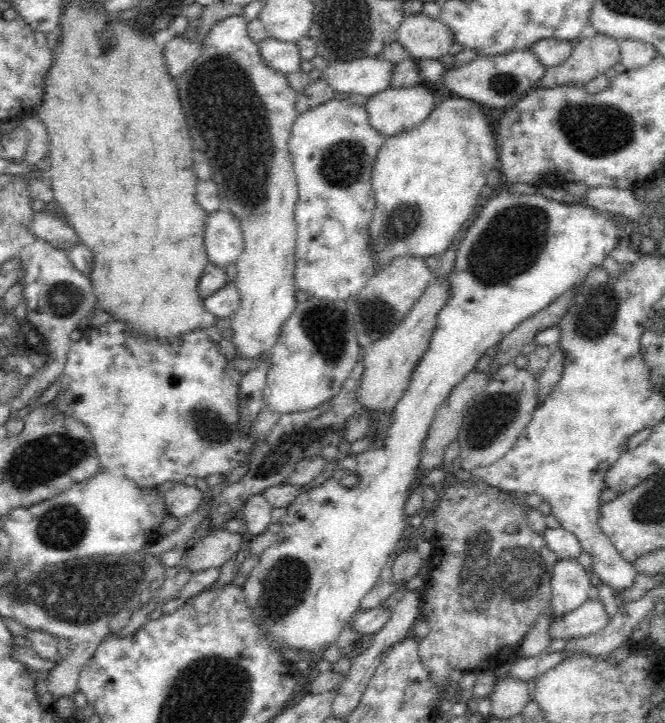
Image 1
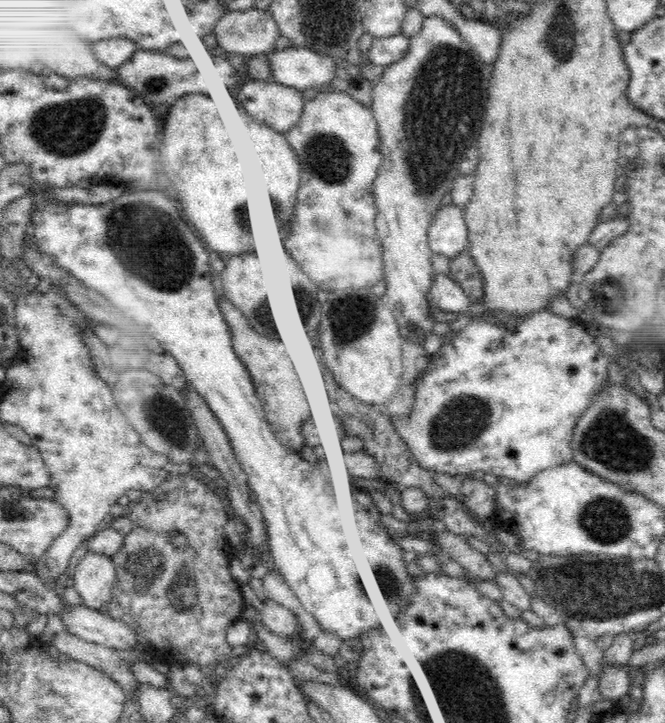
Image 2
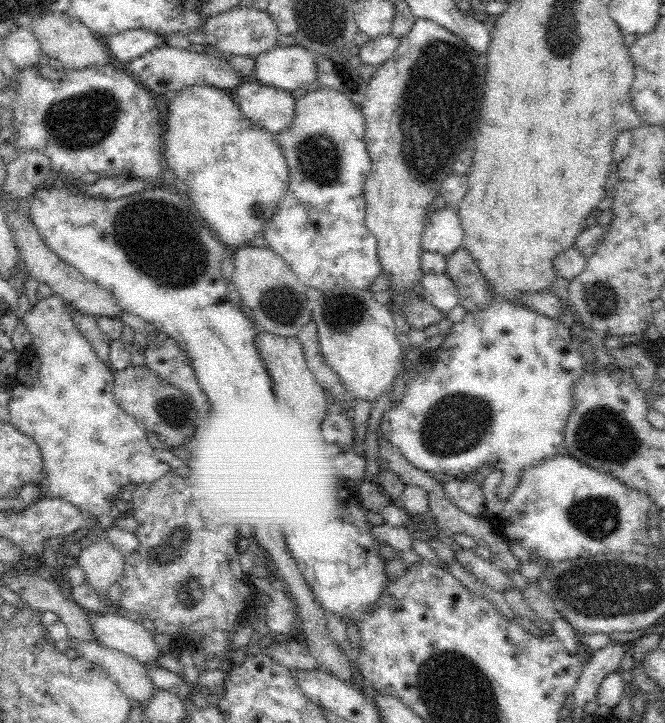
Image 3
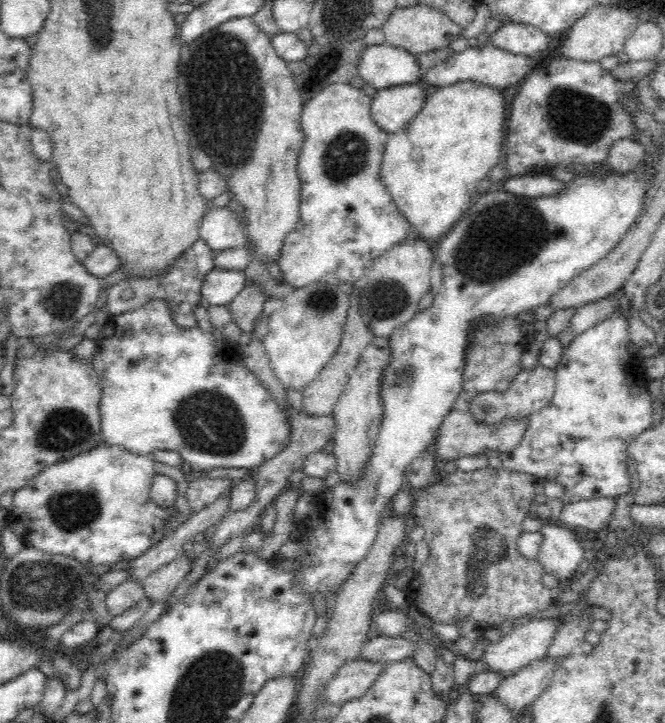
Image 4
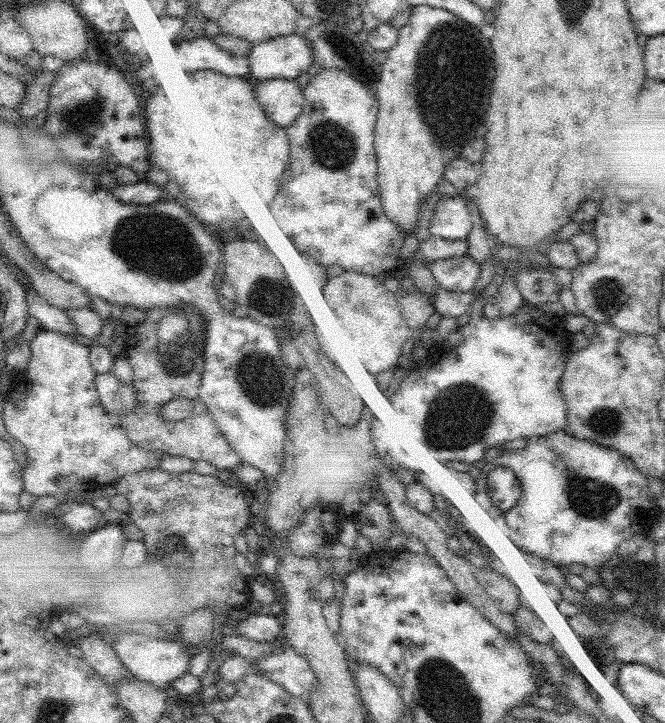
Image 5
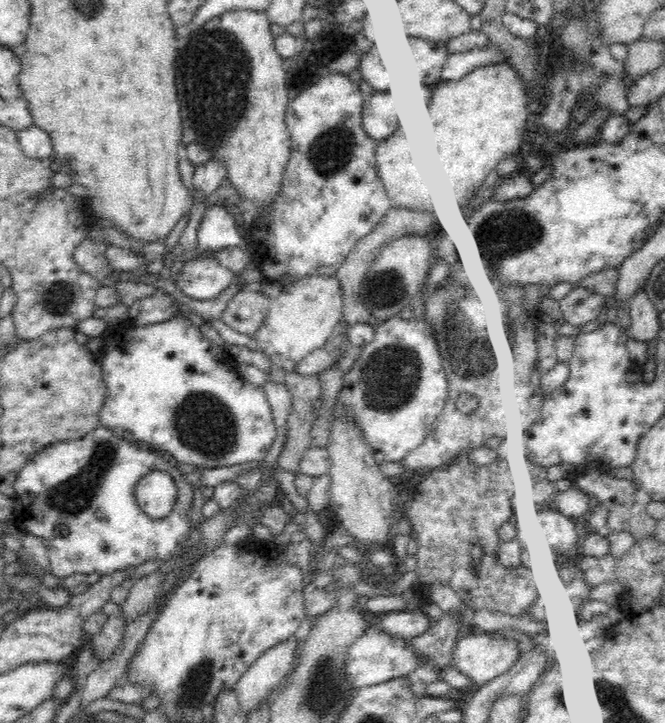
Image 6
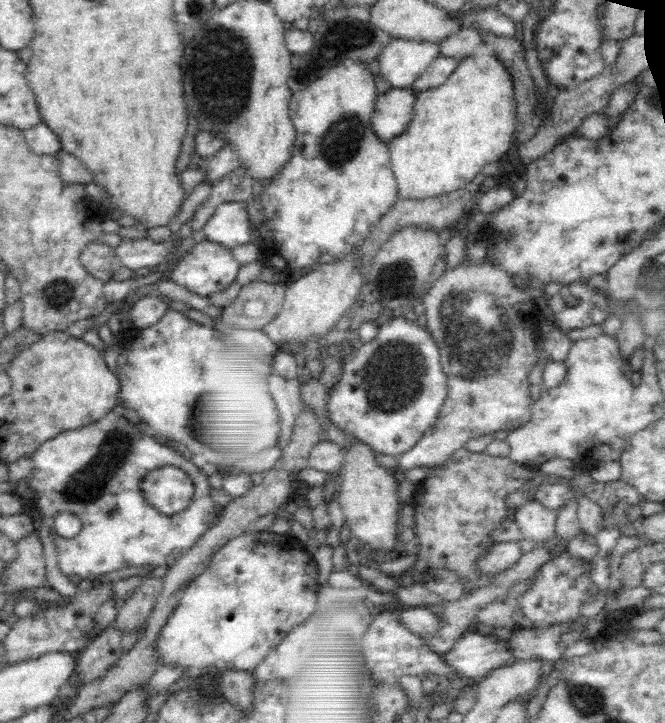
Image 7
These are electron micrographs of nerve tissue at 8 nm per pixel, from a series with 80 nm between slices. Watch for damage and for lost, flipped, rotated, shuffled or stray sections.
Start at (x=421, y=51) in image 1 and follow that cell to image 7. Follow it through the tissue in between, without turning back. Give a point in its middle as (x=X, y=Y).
(x=405, y=17)

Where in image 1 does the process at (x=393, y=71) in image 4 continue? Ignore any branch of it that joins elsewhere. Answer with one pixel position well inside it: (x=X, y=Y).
(x=363, y=77)

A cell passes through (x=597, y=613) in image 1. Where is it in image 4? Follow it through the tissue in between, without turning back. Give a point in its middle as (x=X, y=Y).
(x=522, y=645)

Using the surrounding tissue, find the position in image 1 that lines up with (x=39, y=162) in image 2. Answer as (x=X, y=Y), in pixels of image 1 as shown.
(x=619, y=160)

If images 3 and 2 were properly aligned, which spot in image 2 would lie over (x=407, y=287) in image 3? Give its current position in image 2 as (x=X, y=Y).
(x=414, y=284)

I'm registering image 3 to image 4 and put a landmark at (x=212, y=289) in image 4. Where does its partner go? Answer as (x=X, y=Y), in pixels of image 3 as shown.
(x=452, y=289)

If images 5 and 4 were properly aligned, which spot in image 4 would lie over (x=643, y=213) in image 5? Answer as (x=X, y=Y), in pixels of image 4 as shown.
(x=27, y=217)

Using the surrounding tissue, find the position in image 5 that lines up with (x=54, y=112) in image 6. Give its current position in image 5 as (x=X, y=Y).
(x=610, y=106)

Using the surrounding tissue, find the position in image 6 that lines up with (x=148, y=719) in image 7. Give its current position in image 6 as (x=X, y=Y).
(x=142, y=721)

